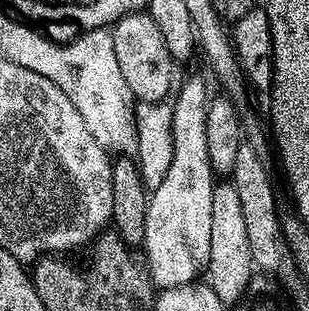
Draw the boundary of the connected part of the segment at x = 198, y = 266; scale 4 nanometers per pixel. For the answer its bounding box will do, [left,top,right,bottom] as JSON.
[143,81,212,290]

